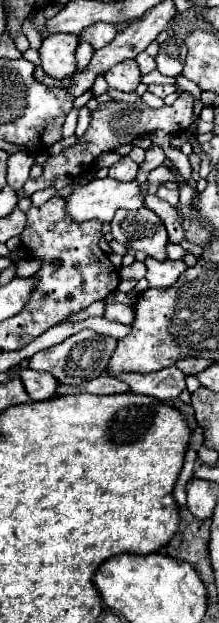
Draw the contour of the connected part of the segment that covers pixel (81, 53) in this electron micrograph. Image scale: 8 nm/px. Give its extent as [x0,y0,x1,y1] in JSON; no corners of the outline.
[76,38,94,68]

